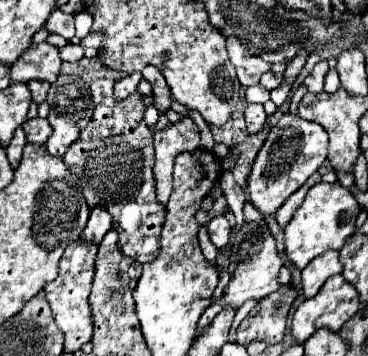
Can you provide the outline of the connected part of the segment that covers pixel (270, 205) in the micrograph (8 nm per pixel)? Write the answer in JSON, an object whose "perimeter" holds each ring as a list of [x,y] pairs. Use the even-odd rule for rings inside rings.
{"perimeter":[[[283,114],[267,134],[267,140],[263,142],[261,150],[257,152],[257,158],[251,166],[251,172],[247,176],[247,200],[263,214],[273,216],[281,204],[305,184],[305,180],[323,164],[327,158],[327,134],[323,126],[317,126],[315,122],[301,120],[293,114]]]}

